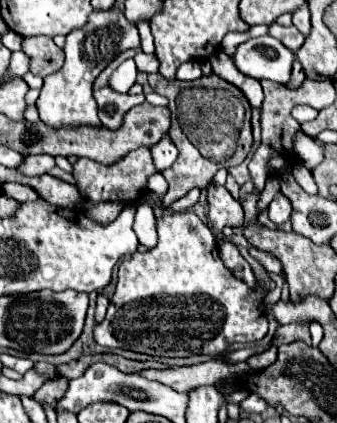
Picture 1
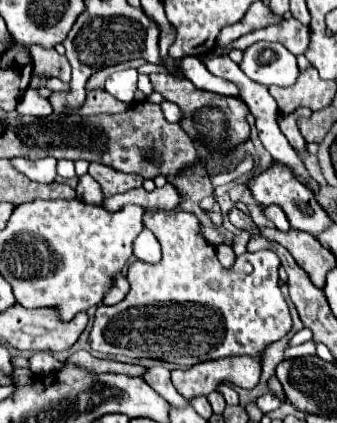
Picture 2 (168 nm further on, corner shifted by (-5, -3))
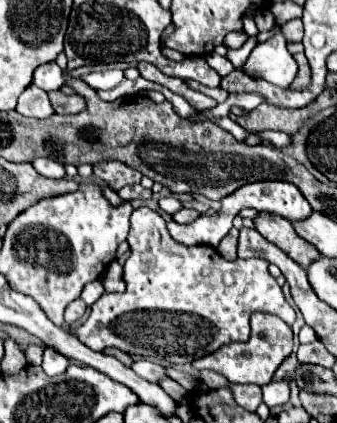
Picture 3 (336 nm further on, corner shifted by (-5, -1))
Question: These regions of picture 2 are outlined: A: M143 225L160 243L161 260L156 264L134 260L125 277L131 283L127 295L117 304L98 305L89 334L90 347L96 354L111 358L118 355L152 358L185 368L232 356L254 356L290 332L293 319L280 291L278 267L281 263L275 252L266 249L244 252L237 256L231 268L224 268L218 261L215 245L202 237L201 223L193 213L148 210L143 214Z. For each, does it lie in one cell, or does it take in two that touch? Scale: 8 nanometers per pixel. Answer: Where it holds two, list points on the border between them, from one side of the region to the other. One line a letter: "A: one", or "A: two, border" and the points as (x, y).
A: one

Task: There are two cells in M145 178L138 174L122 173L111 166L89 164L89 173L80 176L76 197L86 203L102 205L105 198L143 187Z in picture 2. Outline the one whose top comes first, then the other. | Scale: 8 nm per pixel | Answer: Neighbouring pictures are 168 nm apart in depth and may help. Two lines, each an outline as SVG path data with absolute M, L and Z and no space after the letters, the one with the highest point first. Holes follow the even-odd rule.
M99 163L89 164L89 176L92 176L102 188L105 198L129 192L143 187L145 178L138 174L122 173L111 166Z
M89 173L80 176L79 183L76 188L76 197L86 203L92 203L95 205L102 205L105 199L102 188Z

